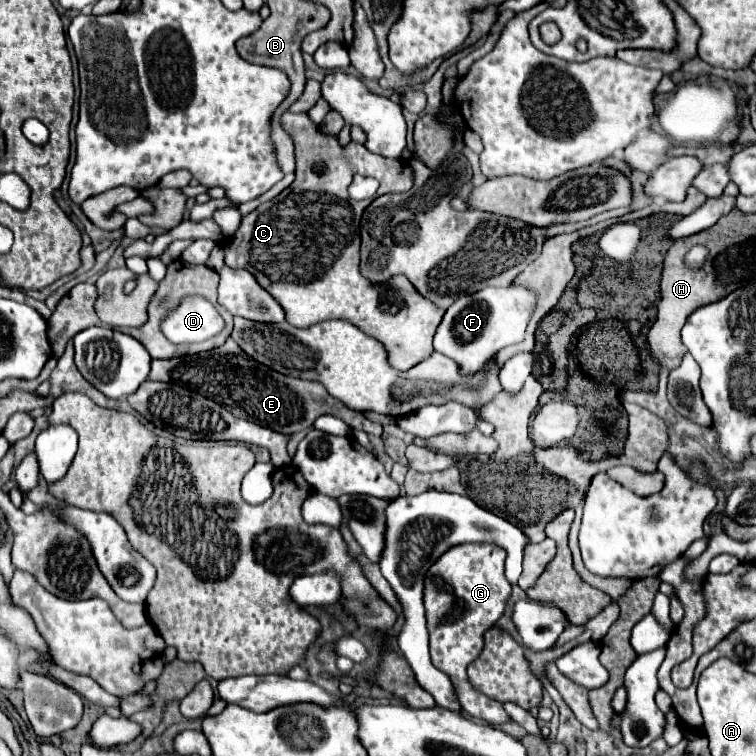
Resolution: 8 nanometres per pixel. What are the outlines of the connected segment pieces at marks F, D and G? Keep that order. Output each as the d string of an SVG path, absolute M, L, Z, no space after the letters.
M489 286L475 294L461 294L461 298L457 298L457 302L453 302L445 312L443 322L437 328L433 346L437 352L459 362L465 374L471 374L479 370L501 348L523 340L523 332L535 310L535 304L537 292L525 286Z
M187 296L169 312L163 322L163 334L175 342L205 342L217 336L224 328L224 320L217 308L201 296Z
M473 542L449 548L425 574L425 614L431 642L431 662L445 672L457 692L461 708L471 716L489 724L509 722L503 704L477 692L467 680L467 666L481 654L485 640L483 634L503 616L505 604L511 596L511 584L505 578L505 552L501 546L487 542Z

